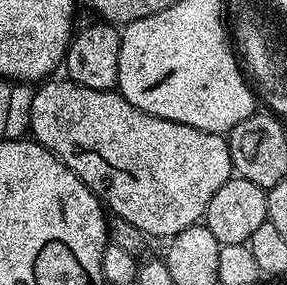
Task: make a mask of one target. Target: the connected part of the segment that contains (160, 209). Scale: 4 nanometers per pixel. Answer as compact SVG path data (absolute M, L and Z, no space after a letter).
M66 78L55 79L36 87L39 89L31 100L30 135L73 170L114 215L133 222L148 238L176 236L206 217L213 194L233 175L226 135L145 114L145 110L133 106L117 90L89 90Z

